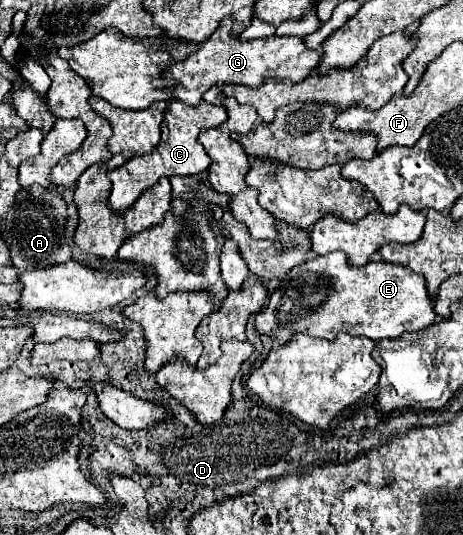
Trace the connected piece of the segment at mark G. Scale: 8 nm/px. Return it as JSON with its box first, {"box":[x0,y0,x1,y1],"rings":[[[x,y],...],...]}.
{"box":[162,17,320,107],"rings":[[[226,17],[220,27],[200,45],[198,51],[188,55],[184,61],[174,63],[162,79],[176,81],[176,87],[172,89],[172,97],[198,107],[202,95],[212,85],[246,85],[246,87],[262,87],[268,77],[274,77],[278,81],[290,79],[294,83],[306,79],[320,61],[320,51],[304,47],[300,37],[266,37],[266,39],[254,39],[254,41],[238,41],[236,35],[232,35],[232,19]]]}

